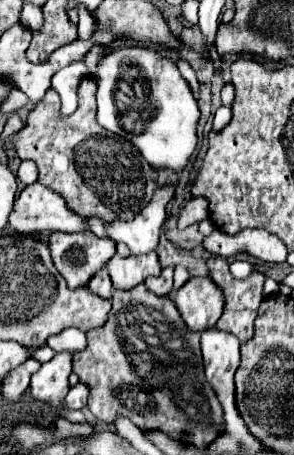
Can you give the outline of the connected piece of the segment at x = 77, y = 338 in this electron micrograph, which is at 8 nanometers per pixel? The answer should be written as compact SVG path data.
M68 328L62 330L56 336L50 336L50 340L46 342L54 352L62 352L62 350L70 350L70 354L80 352L86 348L86 334L80 328Z

